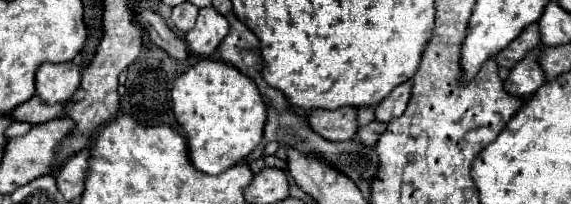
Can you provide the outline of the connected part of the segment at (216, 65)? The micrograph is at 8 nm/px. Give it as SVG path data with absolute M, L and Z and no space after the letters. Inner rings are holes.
M200 59L174 81L172 111L186 133L192 165L206 175L218 175L242 163L262 141L266 105L258 87L250 77L216 59Z

